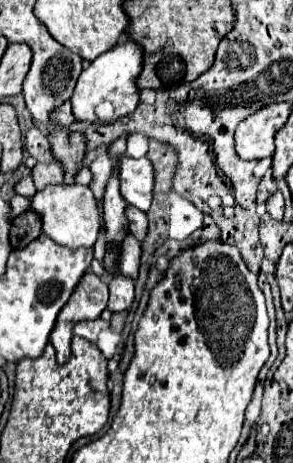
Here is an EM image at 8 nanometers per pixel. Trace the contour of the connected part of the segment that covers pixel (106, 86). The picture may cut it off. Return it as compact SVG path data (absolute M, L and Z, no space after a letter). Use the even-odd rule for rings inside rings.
M127 39L125 43L119 43L113 49L101 53L95 61L91 61L87 69L81 71L73 95L69 99L71 111L77 117L77 121L109 125L133 113L139 103L139 89L135 85L137 73L141 73L141 47L137 43L131 43Z

